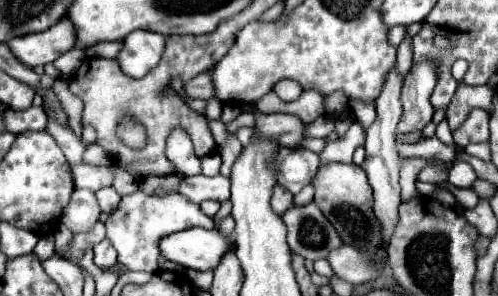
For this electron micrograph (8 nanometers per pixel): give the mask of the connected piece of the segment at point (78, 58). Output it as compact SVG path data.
M75 47L60 56L53 64L62 75L71 75L75 73L85 59L85 51Z

